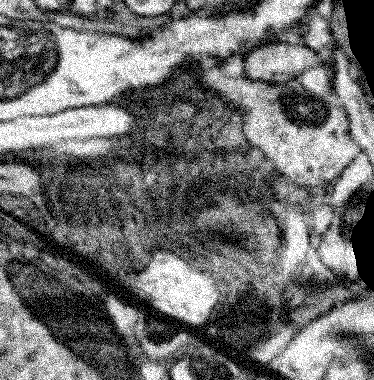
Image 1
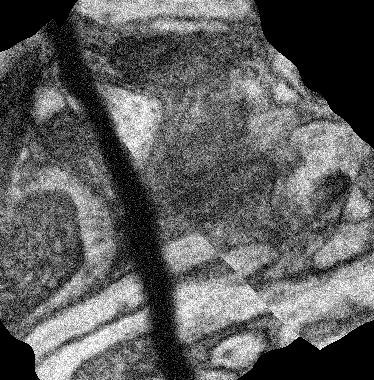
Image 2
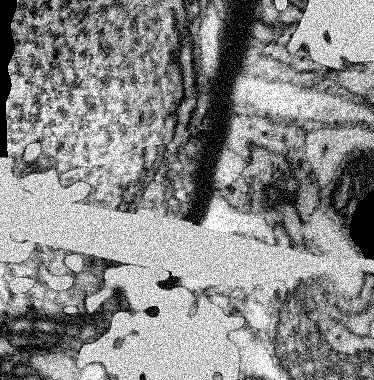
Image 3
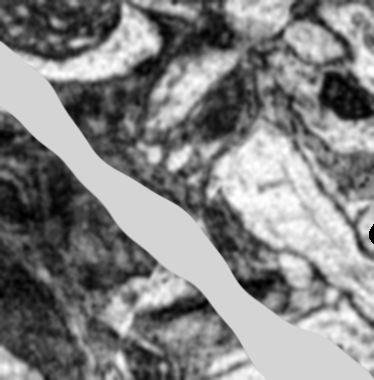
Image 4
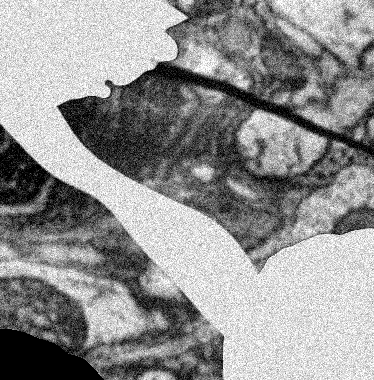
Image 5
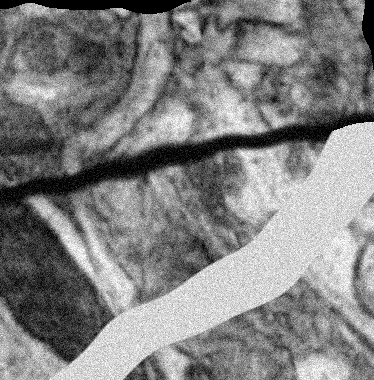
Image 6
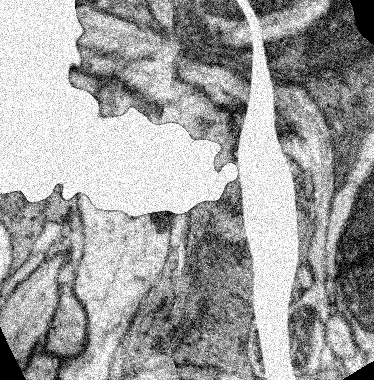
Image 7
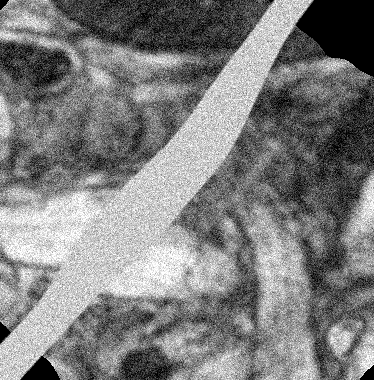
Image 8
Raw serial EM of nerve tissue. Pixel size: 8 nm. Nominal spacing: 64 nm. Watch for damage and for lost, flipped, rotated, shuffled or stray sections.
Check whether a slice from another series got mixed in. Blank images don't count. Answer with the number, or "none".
3

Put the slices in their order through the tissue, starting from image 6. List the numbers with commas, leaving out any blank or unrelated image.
6, 7, 8, 4, 5, 1, 2

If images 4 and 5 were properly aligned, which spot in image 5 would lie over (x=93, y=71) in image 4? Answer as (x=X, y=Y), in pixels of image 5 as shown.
(x=70, y=277)

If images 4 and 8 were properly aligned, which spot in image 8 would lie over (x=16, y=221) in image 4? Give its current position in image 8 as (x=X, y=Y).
(x=279, y=92)

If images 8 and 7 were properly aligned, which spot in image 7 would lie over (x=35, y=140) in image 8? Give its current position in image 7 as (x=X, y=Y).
(x=201, y=347)

